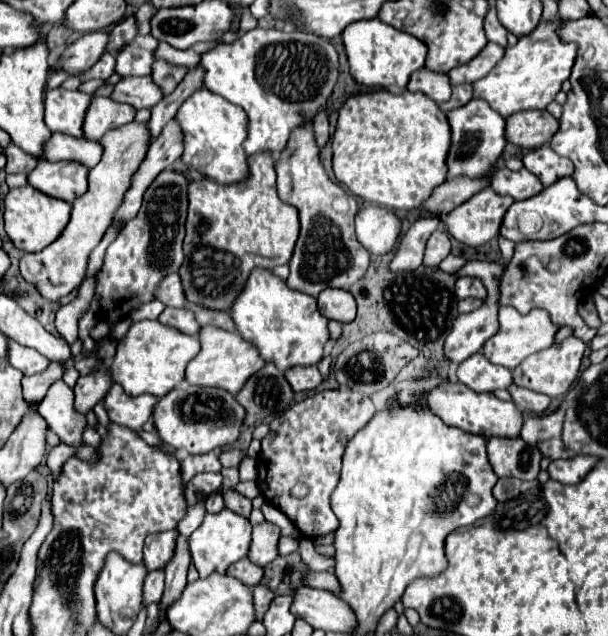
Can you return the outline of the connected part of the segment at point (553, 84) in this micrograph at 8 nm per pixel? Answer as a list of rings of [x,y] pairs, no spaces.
[[[557,16],[557,20],[551,22],[551,24],[541,22],[531,34],[519,38],[519,42],[515,46],[507,48],[505,56],[501,58],[501,62],[497,62],[497,66],[485,78],[481,78],[481,80],[477,80],[473,84],[473,96],[485,100],[503,118],[509,118],[511,114],[522,110],[545,109],[549,102],[553,102],[555,94],[561,90],[561,82],[567,80],[569,74],[571,74],[571,68],[573,68],[573,62],[575,62],[575,54],[577,54],[577,46],[575,44],[559,42],[559,36],[555,32],[559,20],[561,18]]]

